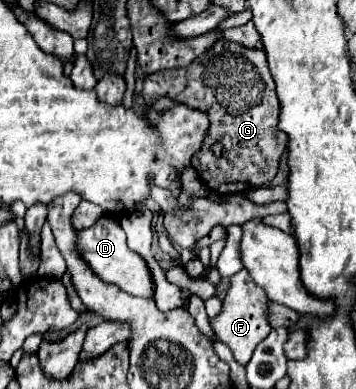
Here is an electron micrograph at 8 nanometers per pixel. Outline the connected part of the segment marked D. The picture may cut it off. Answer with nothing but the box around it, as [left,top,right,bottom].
[78,217,156,297]

